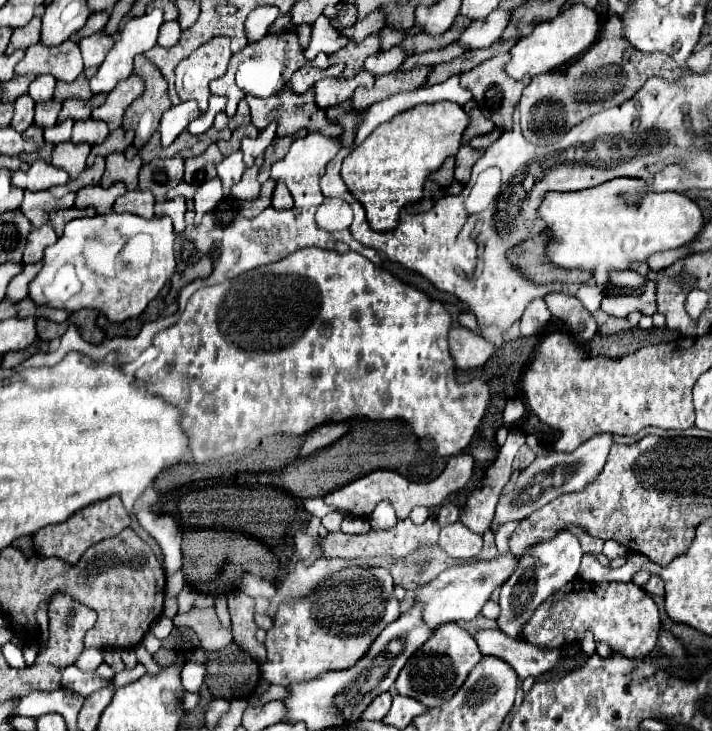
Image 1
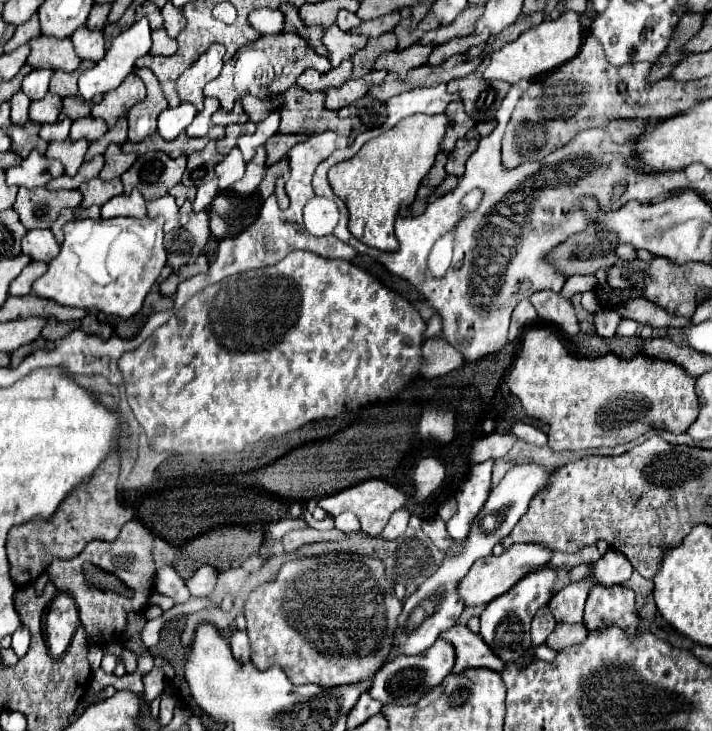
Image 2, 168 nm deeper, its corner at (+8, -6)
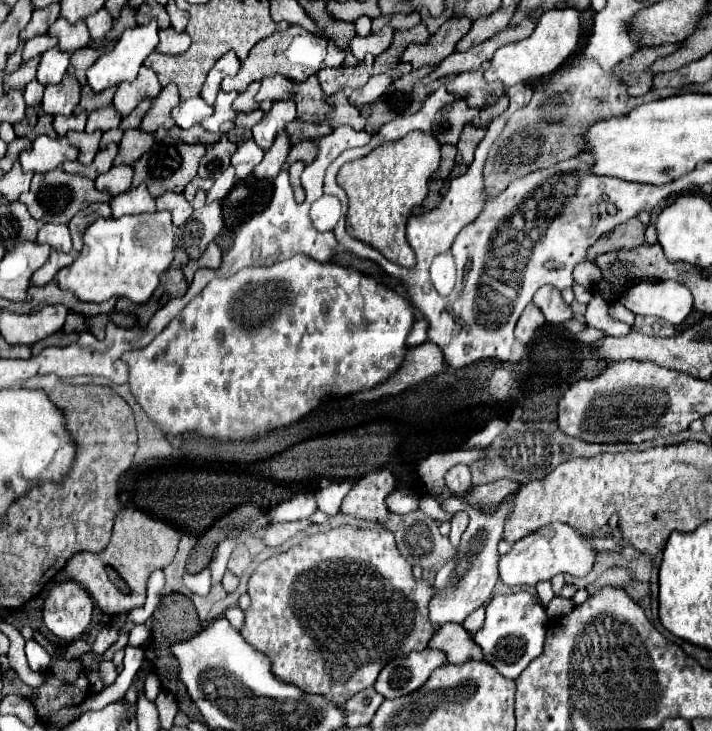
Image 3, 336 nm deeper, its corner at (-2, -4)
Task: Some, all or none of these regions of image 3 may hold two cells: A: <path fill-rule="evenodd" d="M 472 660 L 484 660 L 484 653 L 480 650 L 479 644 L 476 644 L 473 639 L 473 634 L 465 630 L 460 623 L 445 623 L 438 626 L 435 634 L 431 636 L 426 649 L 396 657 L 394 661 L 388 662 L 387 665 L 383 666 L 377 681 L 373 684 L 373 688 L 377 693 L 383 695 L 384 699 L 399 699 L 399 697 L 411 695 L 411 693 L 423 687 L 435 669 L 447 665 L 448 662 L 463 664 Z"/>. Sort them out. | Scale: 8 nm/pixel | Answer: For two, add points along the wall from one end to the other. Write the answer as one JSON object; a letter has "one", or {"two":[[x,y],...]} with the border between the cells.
{"A":{"two":[[427,646],[440,648],[444,652],[447,662]]}}

